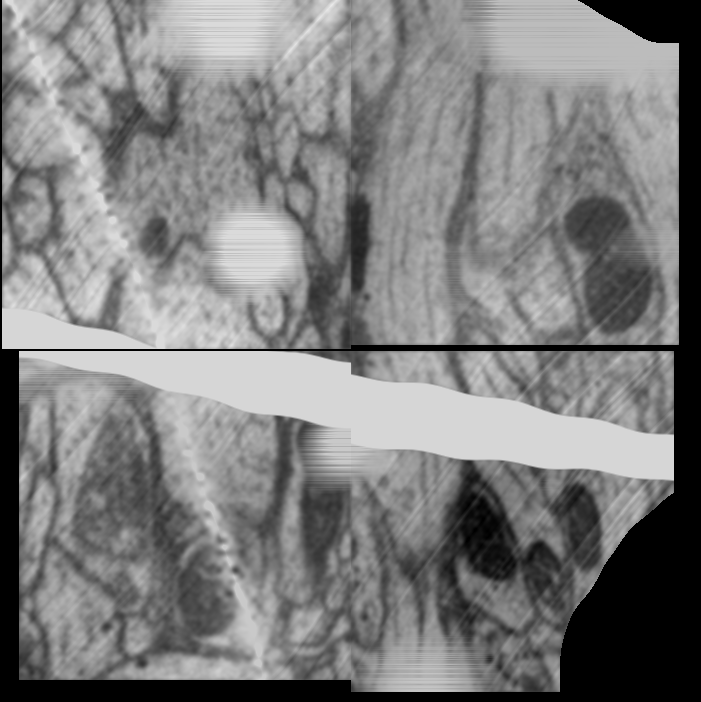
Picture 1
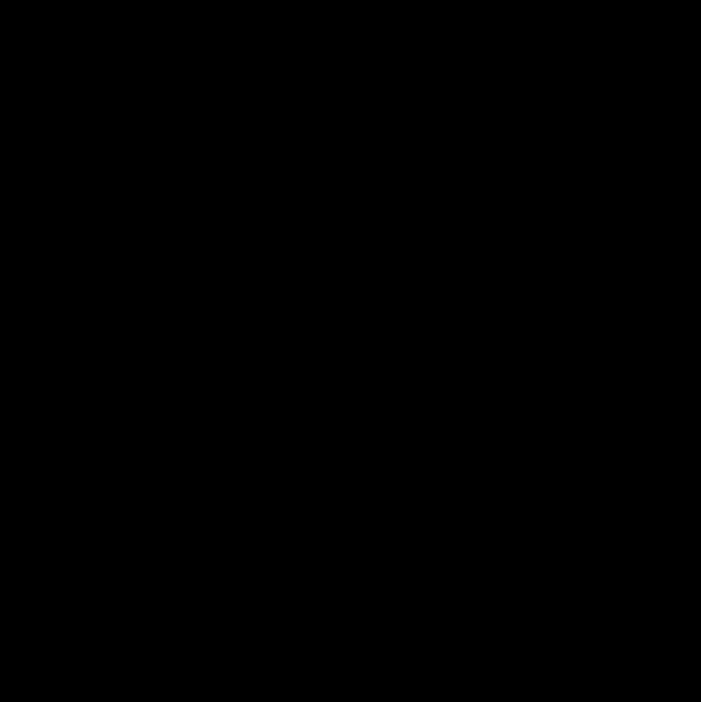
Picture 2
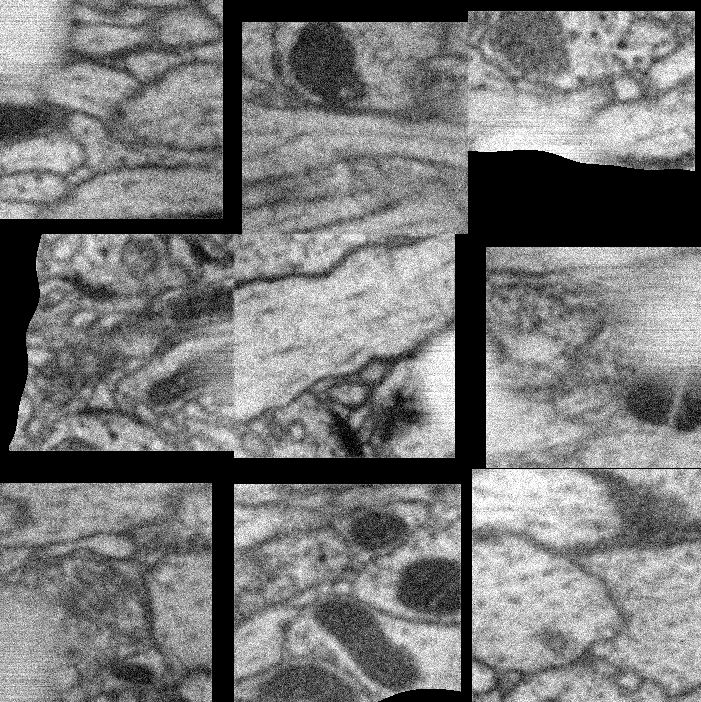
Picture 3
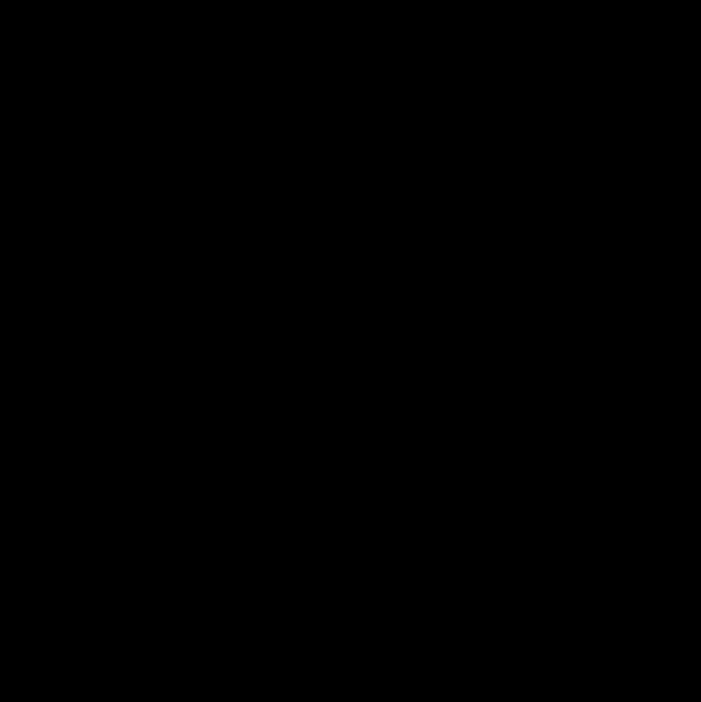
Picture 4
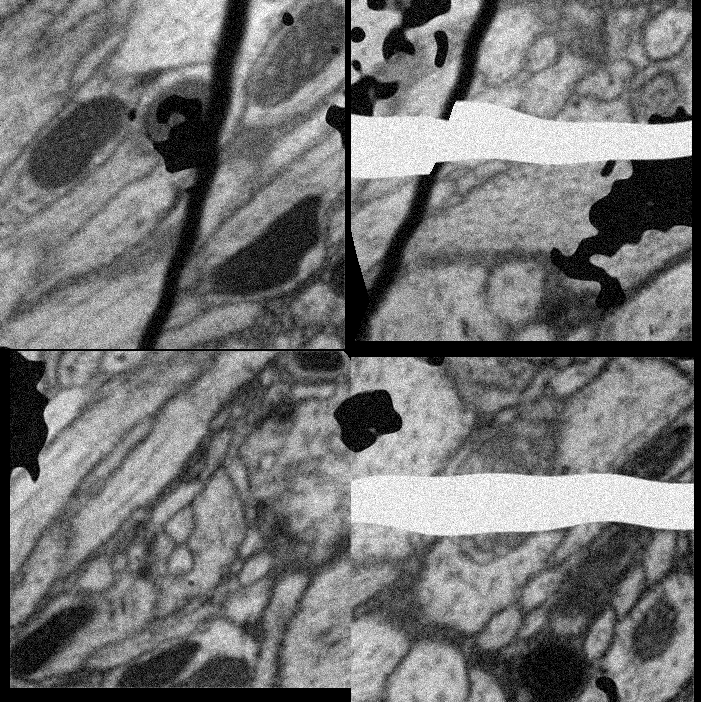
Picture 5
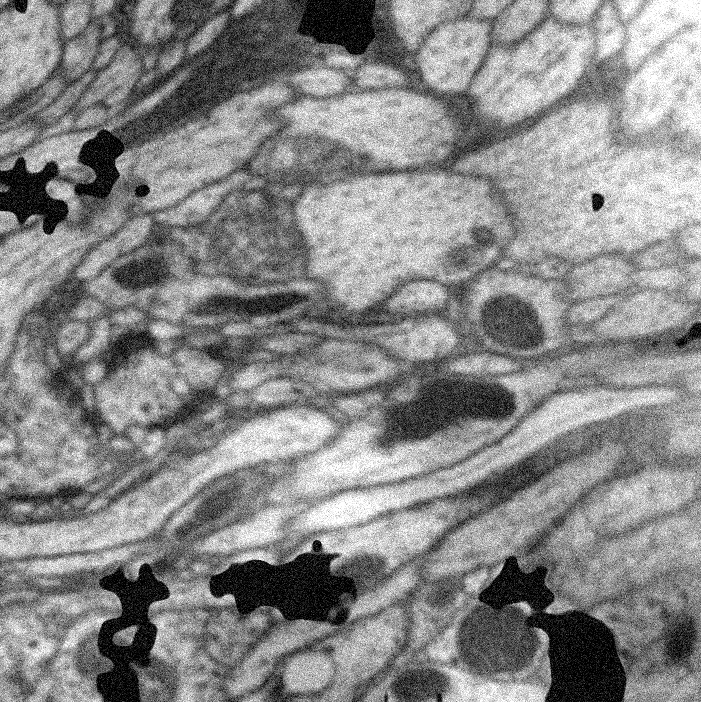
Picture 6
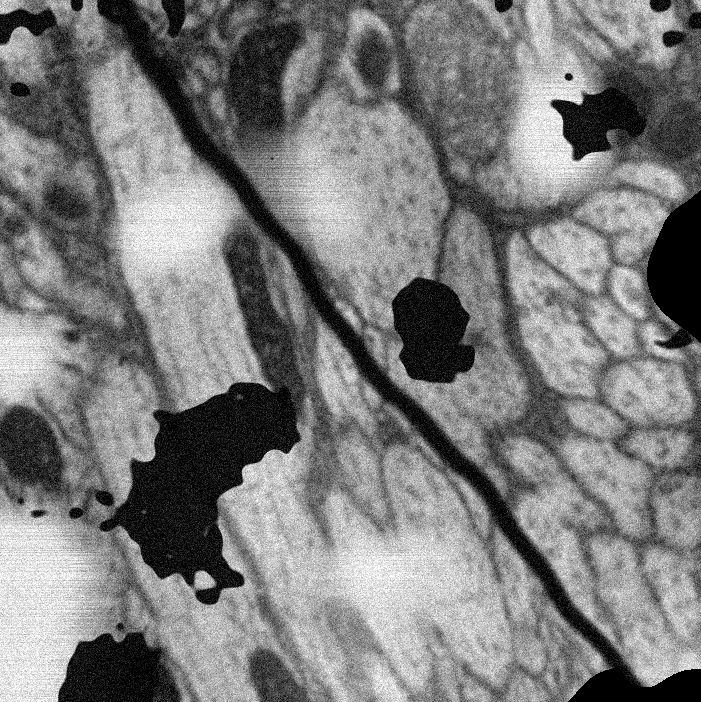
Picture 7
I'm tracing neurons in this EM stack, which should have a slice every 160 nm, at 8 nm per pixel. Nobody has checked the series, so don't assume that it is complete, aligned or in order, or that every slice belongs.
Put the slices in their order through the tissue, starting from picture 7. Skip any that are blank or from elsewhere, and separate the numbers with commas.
7, 1, 5, 6, 3

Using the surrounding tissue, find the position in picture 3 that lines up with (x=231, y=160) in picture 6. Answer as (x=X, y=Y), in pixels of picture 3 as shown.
(x=77, y=525)

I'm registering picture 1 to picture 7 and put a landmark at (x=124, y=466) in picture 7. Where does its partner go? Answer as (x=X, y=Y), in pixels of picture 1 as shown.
(x=523, y=249)

